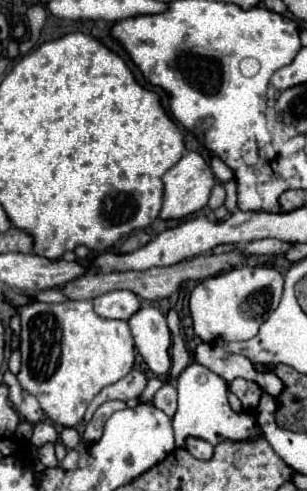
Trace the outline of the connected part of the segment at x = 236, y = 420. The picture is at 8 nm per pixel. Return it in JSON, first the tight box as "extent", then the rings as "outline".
{"extent":[173,363,259,449],"outline":[[[191,363],[177,379],[177,391],[179,391],[179,407],[173,417],[173,429],[175,429],[175,447],[183,449],[189,437],[209,441],[211,445],[217,445],[219,441],[231,439],[239,441],[239,437],[247,437],[247,433],[255,433],[259,437],[259,425],[255,425],[255,417],[247,413],[233,413],[227,399],[229,387],[219,375],[211,373],[207,367],[199,363]]]}

